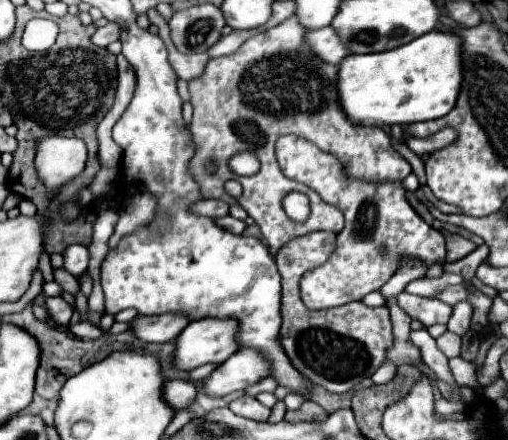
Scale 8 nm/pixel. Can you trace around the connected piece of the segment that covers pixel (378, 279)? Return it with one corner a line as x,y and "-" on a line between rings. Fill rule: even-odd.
295,135
279,137
275,143
275,155
285,177
305,183
313,191
321,191
323,201
337,203
345,215
345,229
337,235
337,249
331,261
307,271
301,279
301,299
309,309
339,307
381,289
397,271
401,255
423,259
427,265
437,261
445,263
443,235
429,227
407,203
403,181
369,183
349,177
335,155
325,153
315,143
-
383,247
387,247
385,253
381,253

